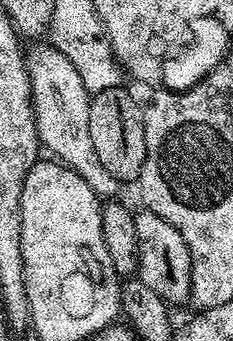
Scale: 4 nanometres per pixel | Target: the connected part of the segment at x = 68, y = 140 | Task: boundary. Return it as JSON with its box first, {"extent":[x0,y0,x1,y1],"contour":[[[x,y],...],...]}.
{"extent":[27,45,122,199],"contour":[[[53,45],[38,47],[27,56],[28,77],[31,79],[32,106],[35,113],[35,125],[41,146],[53,158],[67,165],[82,179],[86,179],[90,189],[101,199],[117,198],[122,183],[110,175],[110,171],[99,162],[91,142],[89,125],[89,103],[91,94],[82,82],[82,77],[74,68],[70,59],[62,55]]]}

